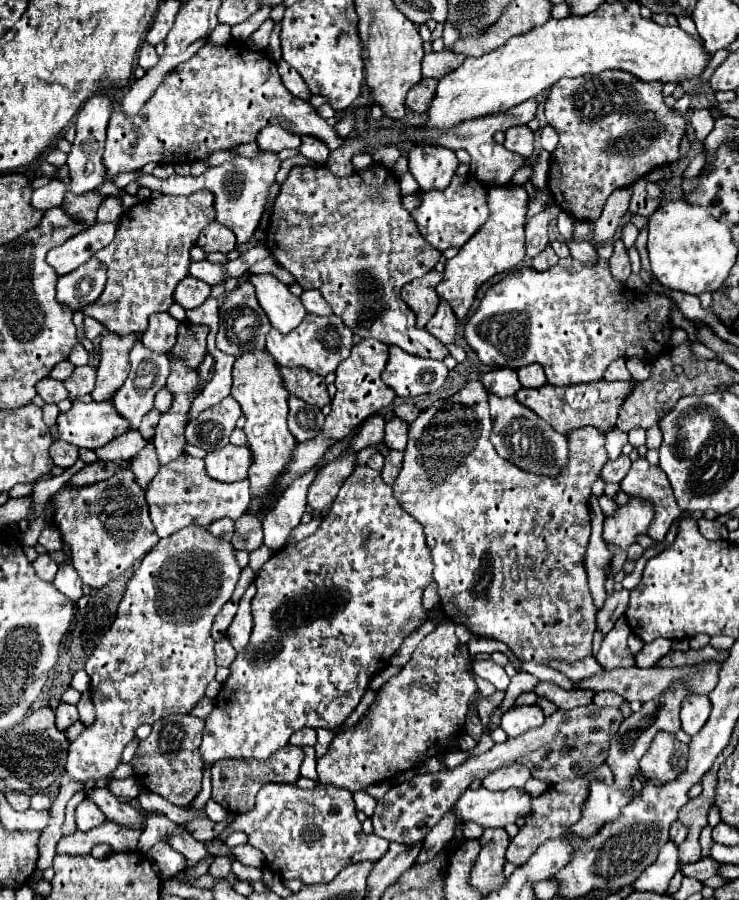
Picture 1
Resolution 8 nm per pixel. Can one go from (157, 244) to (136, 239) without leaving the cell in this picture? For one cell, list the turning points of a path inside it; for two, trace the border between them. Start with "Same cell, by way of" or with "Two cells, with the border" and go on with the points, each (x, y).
Same cell, by way of (152, 231)

